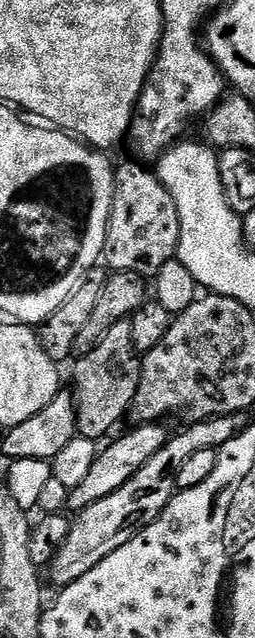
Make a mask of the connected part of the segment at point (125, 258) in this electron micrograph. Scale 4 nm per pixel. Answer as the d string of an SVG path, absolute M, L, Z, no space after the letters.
M118 166L110 227L106 233L104 262L111 271L154 276L164 264L175 261L180 240L180 212L157 173L138 166Z

